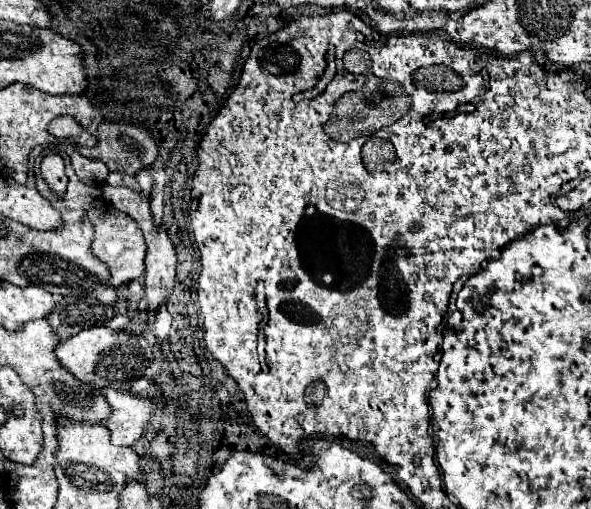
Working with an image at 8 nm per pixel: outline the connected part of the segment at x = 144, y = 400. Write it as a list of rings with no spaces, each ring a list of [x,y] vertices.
[[[104,389],[106,399],[114,411],[110,415],[110,433],[114,445],[134,445],[142,435],[146,425],[154,417],[156,403],[152,397],[140,397],[132,391]]]

